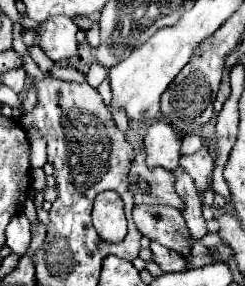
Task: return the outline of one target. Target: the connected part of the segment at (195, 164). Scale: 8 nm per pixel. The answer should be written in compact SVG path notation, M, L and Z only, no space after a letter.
M203 147L201 151L197 151L195 155L181 157L179 165L191 175L191 179L195 181L199 193L205 193L205 191L211 189L209 179L211 179L211 171L213 171L213 157L207 151L207 147Z

